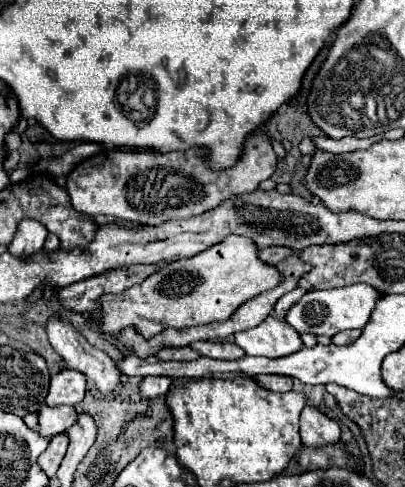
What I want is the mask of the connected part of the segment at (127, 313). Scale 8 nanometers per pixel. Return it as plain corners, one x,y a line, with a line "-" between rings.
229,235
219,245
211,245
209,249
197,253
197,257
187,257
185,261
173,261
159,273
147,277
141,285
135,285
119,295
103,295
101,297
101,329
109,335
119,333
123,327
133,325
143,337
153,337
155,333
167,327
193,327
193,325
207,325
213,321
227,321
241,303
257,297
257,293
265,293
273,287
281,285
281,273
275,265
267,265
259,259
259,249
247,237

